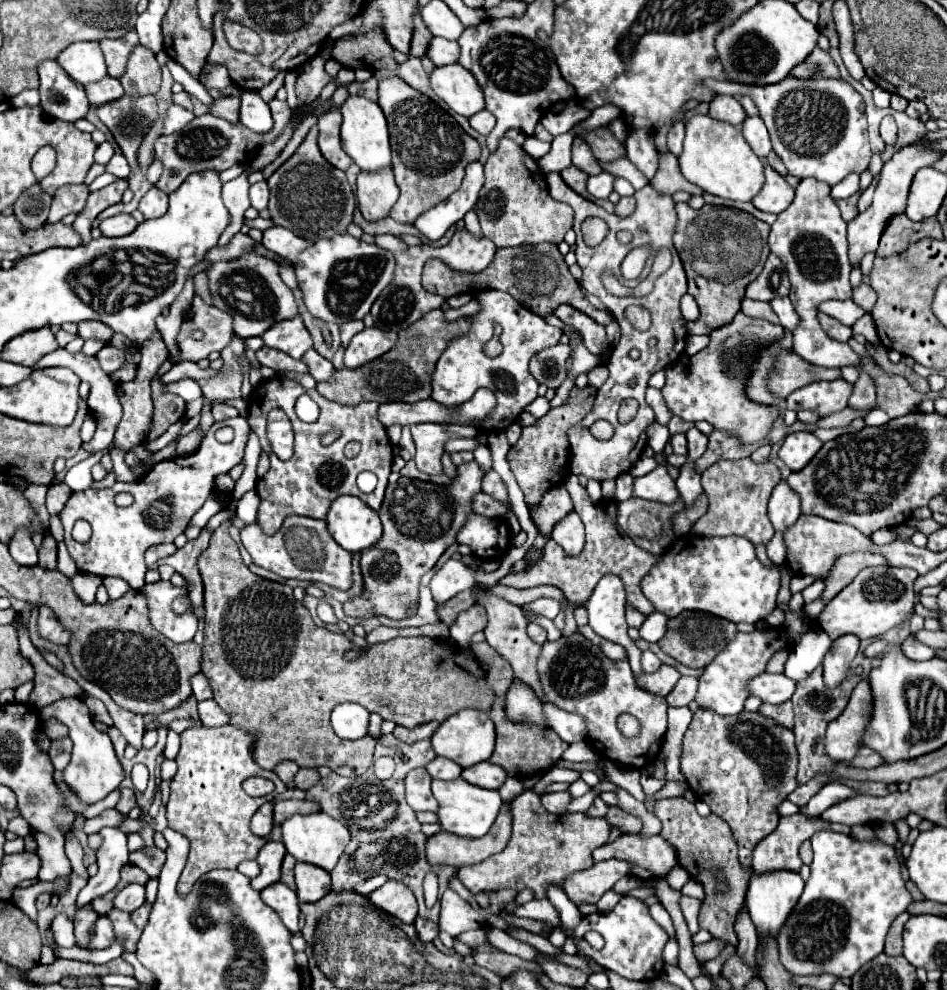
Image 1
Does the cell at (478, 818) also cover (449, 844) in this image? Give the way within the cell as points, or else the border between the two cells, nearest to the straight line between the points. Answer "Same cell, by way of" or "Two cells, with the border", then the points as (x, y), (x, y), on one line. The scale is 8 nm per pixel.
Two cells, with the border (442, 830), (459, 835), (460, 837), (483, 837), (495, 823), (503, 803)

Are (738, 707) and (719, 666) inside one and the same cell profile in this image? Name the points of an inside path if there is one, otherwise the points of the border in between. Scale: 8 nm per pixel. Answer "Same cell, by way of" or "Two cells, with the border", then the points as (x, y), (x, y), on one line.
Same cell, by way of (721, 687)

